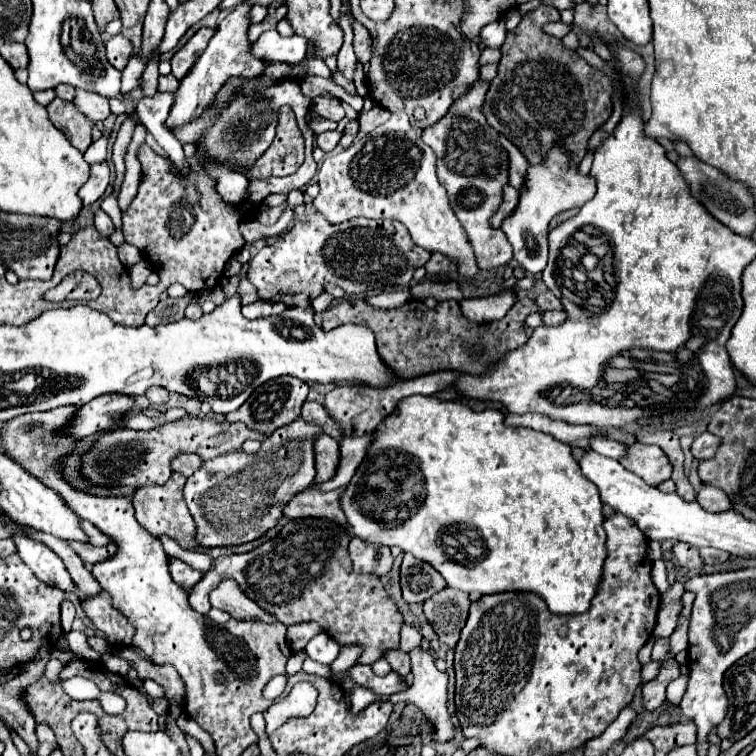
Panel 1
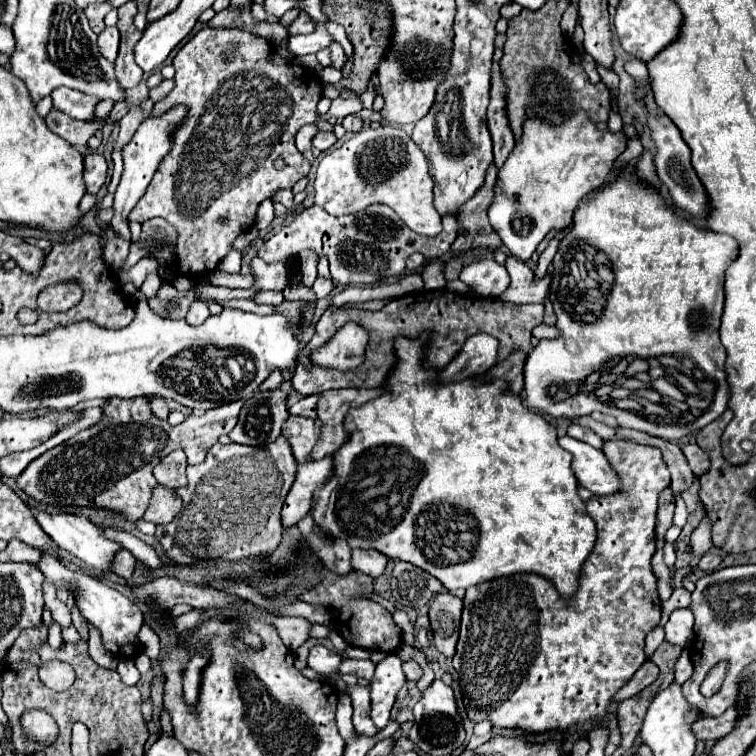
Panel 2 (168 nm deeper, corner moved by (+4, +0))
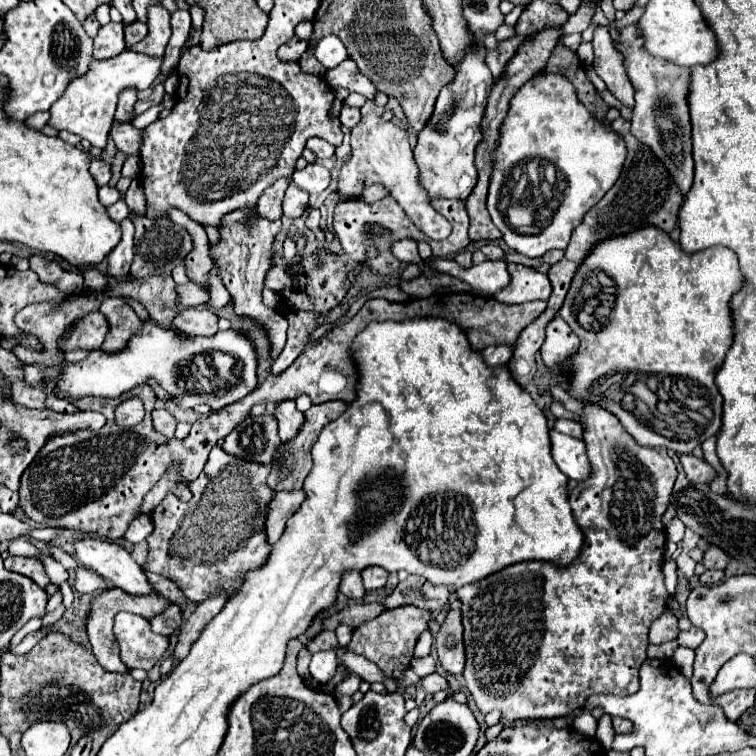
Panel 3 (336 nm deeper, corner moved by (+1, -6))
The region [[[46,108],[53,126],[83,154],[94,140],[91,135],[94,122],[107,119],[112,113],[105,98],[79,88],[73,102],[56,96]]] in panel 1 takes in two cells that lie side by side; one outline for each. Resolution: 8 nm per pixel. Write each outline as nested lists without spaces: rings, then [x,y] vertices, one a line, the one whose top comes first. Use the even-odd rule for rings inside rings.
[[[76,88],[76,95],[72,103],[78,111],[93,122],[107,119],[112,113],[105,98],[97,93],[83,91],[83,89]]]
[[[56,96],[50,105],[46,105],[46,108],[53,126],[64,133],[73,147],[85,154],[94,140],[91,135],[94,122],[78,111],[72,102],[64,101],[59,96]]]

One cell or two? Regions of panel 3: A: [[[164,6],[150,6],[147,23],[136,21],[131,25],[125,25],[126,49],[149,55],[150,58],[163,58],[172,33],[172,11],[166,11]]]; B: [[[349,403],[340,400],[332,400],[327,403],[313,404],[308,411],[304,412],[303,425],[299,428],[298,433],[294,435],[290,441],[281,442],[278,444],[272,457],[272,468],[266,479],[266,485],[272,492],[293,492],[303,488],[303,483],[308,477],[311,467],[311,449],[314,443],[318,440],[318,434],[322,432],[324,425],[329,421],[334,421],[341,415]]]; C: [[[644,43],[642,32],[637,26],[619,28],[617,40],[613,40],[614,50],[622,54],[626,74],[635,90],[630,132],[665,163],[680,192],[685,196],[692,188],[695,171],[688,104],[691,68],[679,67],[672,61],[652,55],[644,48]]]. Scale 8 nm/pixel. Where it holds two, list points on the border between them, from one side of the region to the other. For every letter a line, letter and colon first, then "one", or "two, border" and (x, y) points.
A: two, border (147, 23), (147, 34), (142, 40), (135, 42), (128, 48)
B: one
C: one

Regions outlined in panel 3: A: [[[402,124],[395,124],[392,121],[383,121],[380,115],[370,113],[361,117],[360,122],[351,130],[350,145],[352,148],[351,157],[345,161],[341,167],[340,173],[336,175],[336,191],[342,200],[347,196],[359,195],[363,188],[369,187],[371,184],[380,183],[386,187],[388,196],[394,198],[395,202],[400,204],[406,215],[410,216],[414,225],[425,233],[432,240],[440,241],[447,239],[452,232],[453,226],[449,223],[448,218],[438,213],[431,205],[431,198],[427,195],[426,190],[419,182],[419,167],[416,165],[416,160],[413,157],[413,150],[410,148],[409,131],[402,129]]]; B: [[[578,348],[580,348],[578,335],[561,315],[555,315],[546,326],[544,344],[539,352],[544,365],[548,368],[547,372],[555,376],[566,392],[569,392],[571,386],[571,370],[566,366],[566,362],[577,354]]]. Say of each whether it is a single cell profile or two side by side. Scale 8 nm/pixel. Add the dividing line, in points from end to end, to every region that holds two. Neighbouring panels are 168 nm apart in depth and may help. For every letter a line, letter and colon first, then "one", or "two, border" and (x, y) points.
A: one
B: one

